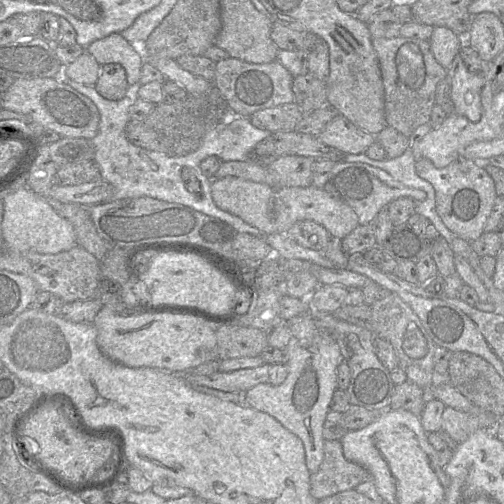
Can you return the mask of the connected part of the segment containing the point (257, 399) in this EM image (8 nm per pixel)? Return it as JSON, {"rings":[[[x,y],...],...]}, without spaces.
{"rings":[[[319,332],[308,343],[294,342],[288,348],[288,375],[282,384],[260,383],[243,394],[245,405],[271,415],[302,440],[306,466],[311,474],[318,471],[324,458],[323,426],[337,389],[337,368],[343,360],[332,335]]]}

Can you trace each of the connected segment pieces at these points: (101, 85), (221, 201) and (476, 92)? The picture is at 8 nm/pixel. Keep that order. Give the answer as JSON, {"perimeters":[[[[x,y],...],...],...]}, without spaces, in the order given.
{"perimeters":[[[[119,63],[101,65],[94,88],[108,100],[120,100],[131,92],[125,68]]],[[[232,176],[222,179],[211,179],[211,194],[218,208],[241,218],[247,224],[260,230],[263,236],[277,233],[273,219],[273,201],[275,196],[273,187],[265,183],[255,183]]],[[[457,55],[447,69],[446,80],[451,87],[454,113],[465,116],[469,121],[479,122],[483,115],[481,91],[485,83],[482,73],[467,70],[463,60]]]]}

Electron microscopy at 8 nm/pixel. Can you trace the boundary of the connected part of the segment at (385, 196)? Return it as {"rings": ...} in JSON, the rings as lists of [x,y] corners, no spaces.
{"rings":[[[335,163],[324,190],[334,198],[349,205],[357,214],[359,224],[371,224],[378,213],[386,208],[390,202],[398,198],[411,198],[414,201],[423,201],[426,198],[426,193],[422,190],[410,188],[403,183],[395,180],[387,172],[369,166],[364,163]]]}

